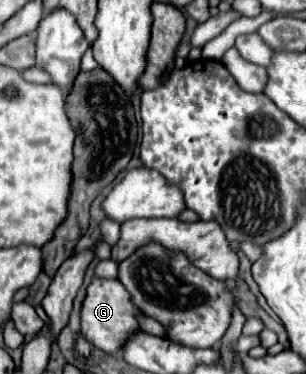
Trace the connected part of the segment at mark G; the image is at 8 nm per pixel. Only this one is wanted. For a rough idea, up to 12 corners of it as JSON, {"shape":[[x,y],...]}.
{"shape":[[93,277],[81,305],[81,335],[117,353],[139,329],[119,279]]}

